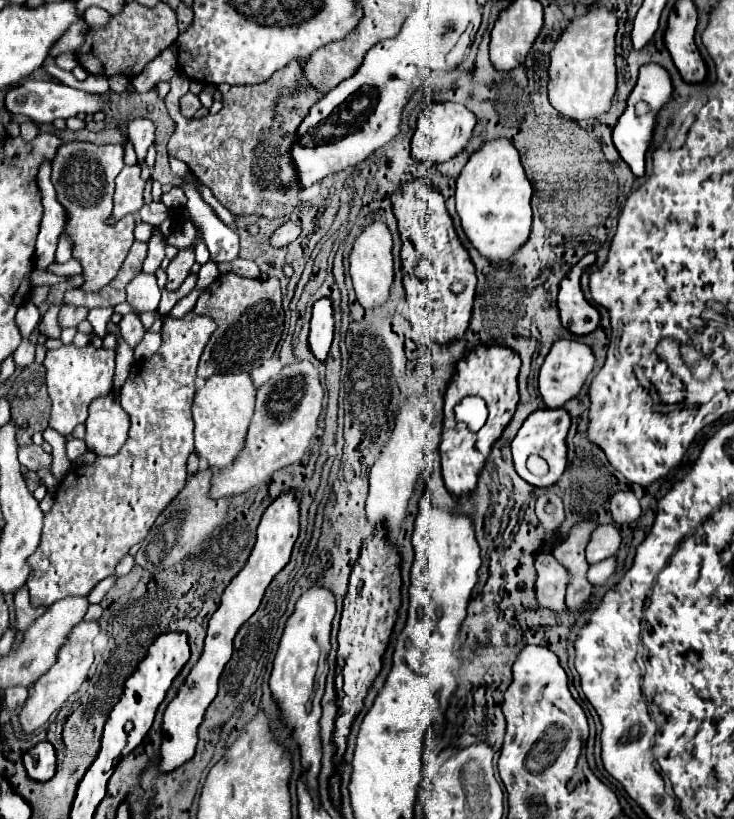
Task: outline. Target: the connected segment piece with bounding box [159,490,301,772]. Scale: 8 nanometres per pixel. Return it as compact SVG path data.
M287 490L277 500L273 500L273 504L265 510L261 524L257 528L257 544L255 544L247 564L225 588L225 592L221 596L221 604L217 608L217 612L213 614L213 618L209 620L205 650L203 650L199 662L193 666L185 686L179 690L175 700L165 710L163 742L159 748L159 756L161 756L159 770L163 770L163 772L175 770L177 766L181 766L189 758L193 758L195 746L197 746L197 728L203 722L203 714L205 714L207 706L217 696L217 680L219 680L225 664L231 658L233 638L239 632L241 624L247 618L251 618L253 612L259 608L259 604L263 600L263 592L267 590L267 586L271 584L275 574L279 574L291 558L293 546L299 538L299 504L301 504L301 500L297 496L297 490Z

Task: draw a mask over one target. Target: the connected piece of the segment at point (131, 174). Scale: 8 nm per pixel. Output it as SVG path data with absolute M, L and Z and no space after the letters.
M125 166L117 176L115 188L115 208L113 218L121 220L127 214L137 212L143 206L143 188L145 182L141 180L141 166Z

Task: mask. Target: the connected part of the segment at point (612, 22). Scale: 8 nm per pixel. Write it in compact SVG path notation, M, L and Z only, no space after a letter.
M605 8L587 12L571 20L555 48L549 62L549 102L551 106L571 118L589 120L599 118L611 108L615 96L615 34L617 16Z

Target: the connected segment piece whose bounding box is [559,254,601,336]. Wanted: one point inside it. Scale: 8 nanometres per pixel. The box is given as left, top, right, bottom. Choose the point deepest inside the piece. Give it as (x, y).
(578, 316)

